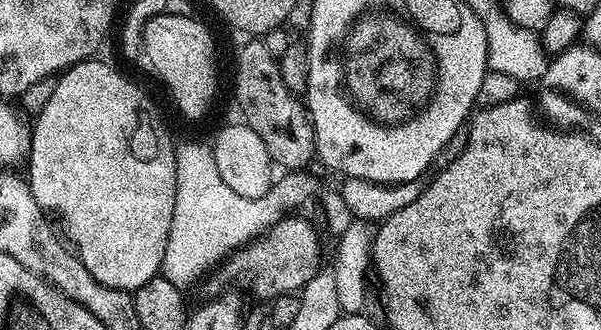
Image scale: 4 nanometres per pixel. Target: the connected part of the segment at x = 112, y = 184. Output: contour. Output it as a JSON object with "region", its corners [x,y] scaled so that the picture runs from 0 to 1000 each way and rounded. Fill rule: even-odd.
{"region":[[[160,173],[141,179],[140,188],[111,206],[95,236],[90,285],[85,288],[83,306],[77,306],[67,345],[58,352],[57,382],[52,388],[53,430],[43,470],[43,497],[47,494],[43,539],[63,621],[82,642],[95,639],[106,661],[106,688],[120,721],[118,745],[125,770],[133,776],[136,803],[150,815],[156,852],[170,852],[170,864],[183,864],[183,876],[203,876],[223,888],[231,870],[243,864],[243,852],[268,830],[273,806],[276,730],[283,706],[283,670],[290,658],[290,609],[293,606],[293,448],[290,421],[280,412],[280,397],[273,388],[265,342],[260,339],[258,318],[245,312],[238,282],[203,218],[191,215],[183,194],[165,191],[163,182],[165,176]]]}

